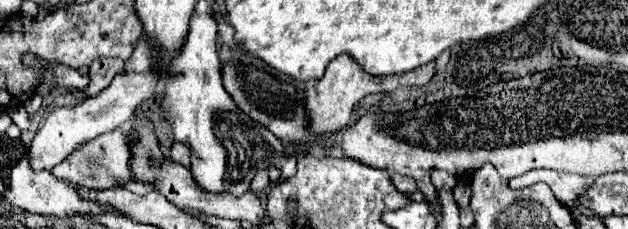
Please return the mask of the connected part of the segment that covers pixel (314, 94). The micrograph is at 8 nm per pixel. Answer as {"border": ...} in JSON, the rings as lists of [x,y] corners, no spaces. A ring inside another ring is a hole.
{"border":[[[339,54],[339,58],[329,62],[323,78],[317,80],[315,88],[309,88],[305,94],[305,104],[307,104],[307,110],[311,116],[311,130],[317,136],[333,132],[333,130],[341,130],[343,126],[349,124],[353,106],[361,98],[365,98],[367,94],[373,94],[373,92],[391,92],[399,86],[425,86],[433,78],[433,68],[435,68],[435,64],[431,62],[431,64],[419,66],[411,72],[405,72],[405,74],[375,78],[371,74],[363,74],[363,70],[359,70],[359,64],[349,54]]]}

